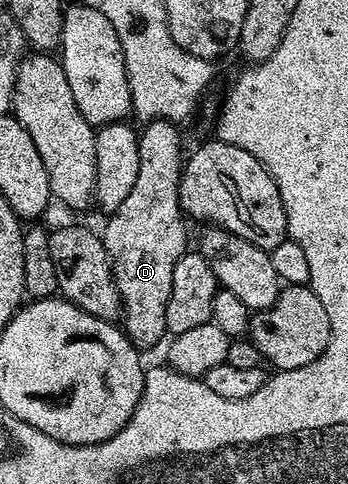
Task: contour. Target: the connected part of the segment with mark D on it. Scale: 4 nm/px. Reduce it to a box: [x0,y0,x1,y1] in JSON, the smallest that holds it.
[101,119,188,349]

